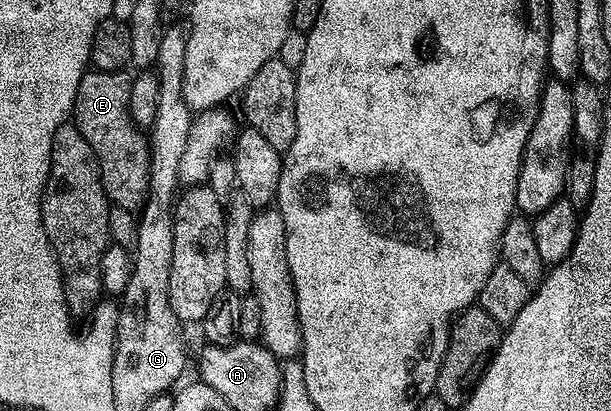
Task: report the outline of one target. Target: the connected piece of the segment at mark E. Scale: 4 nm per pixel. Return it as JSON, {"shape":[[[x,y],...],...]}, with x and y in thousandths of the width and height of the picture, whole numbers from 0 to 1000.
{"shape":[[[151,165],[136,180],[126,212],[126,241],[119,268],[119,299],[133,328],[139,328],[139,348],[152,358],[152,377],[162,399],[162,433],[177,491],[190,509],[226,511],[241,484],[241,445],[244,440],[244,343],[213,285],[211,236],[216,190],[193,168]]]}

